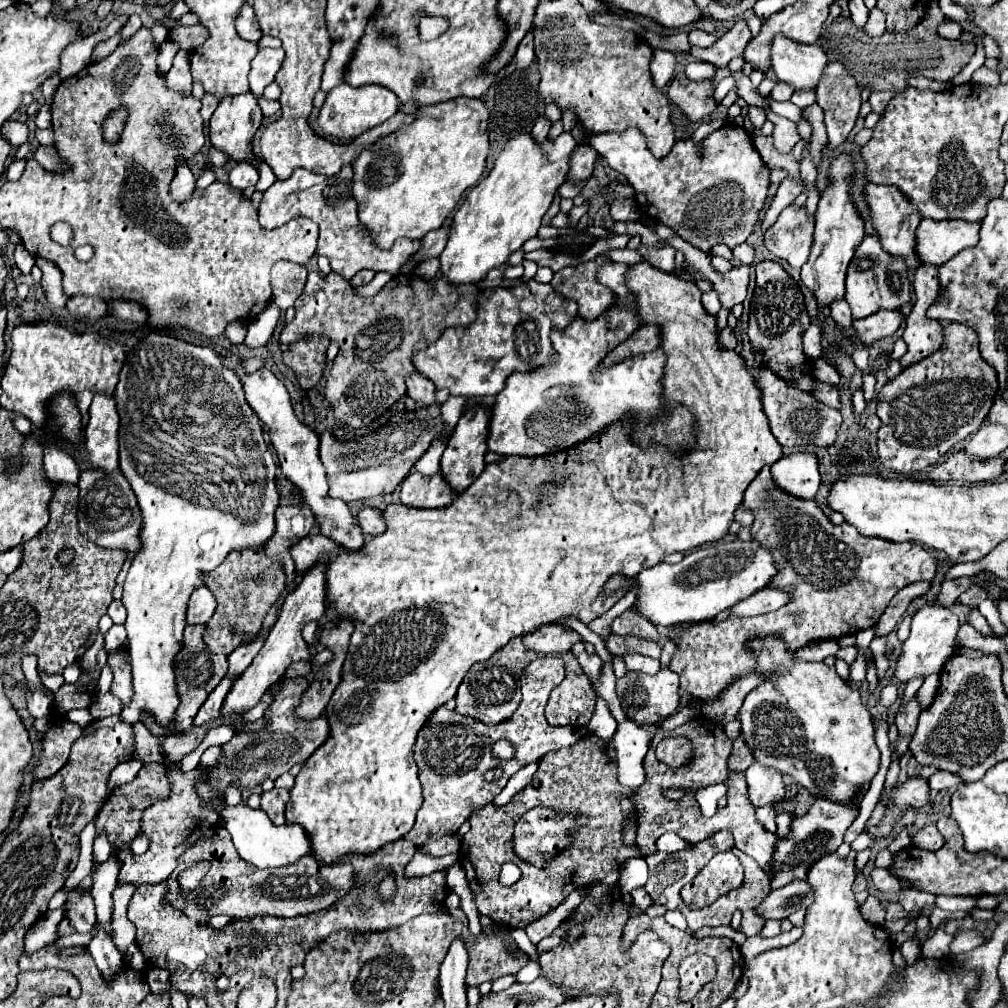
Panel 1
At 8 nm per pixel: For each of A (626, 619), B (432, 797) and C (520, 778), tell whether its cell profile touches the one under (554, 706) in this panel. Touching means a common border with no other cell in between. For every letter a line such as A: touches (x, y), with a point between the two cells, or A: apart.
A: apart
B: touches (549, 695)
C: apart

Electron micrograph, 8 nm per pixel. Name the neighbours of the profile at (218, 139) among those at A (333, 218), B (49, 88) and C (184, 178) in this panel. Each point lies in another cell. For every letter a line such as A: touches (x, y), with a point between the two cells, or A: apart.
A: touches (270, 186)
B: apart
C: apart

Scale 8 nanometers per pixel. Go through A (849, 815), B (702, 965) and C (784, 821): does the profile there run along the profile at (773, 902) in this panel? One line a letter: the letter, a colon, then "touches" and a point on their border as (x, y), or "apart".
A: touches (788, 883)
B: apart
C: apart

